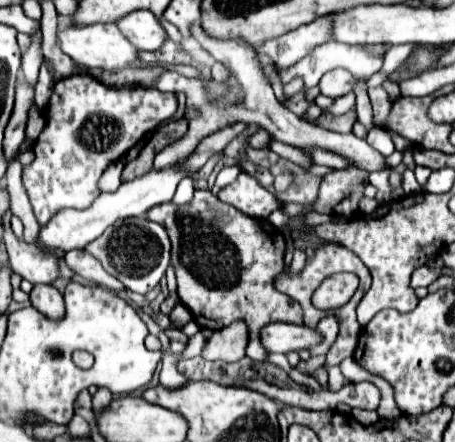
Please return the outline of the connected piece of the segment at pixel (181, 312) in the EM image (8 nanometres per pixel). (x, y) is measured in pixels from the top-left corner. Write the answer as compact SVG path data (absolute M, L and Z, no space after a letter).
M179 303L175 308L173 308L173 312L170 313L170 319L185 326L193 320L193 316L185 305Z

